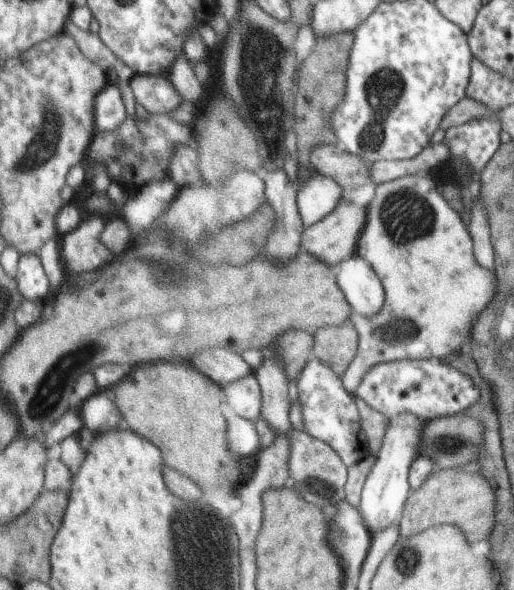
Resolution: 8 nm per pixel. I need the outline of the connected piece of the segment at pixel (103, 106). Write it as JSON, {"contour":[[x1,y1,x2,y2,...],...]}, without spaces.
{"contour":[[117,85,106,87,98,101,98,126,100,132,117,131,129,117,123,93]]}

